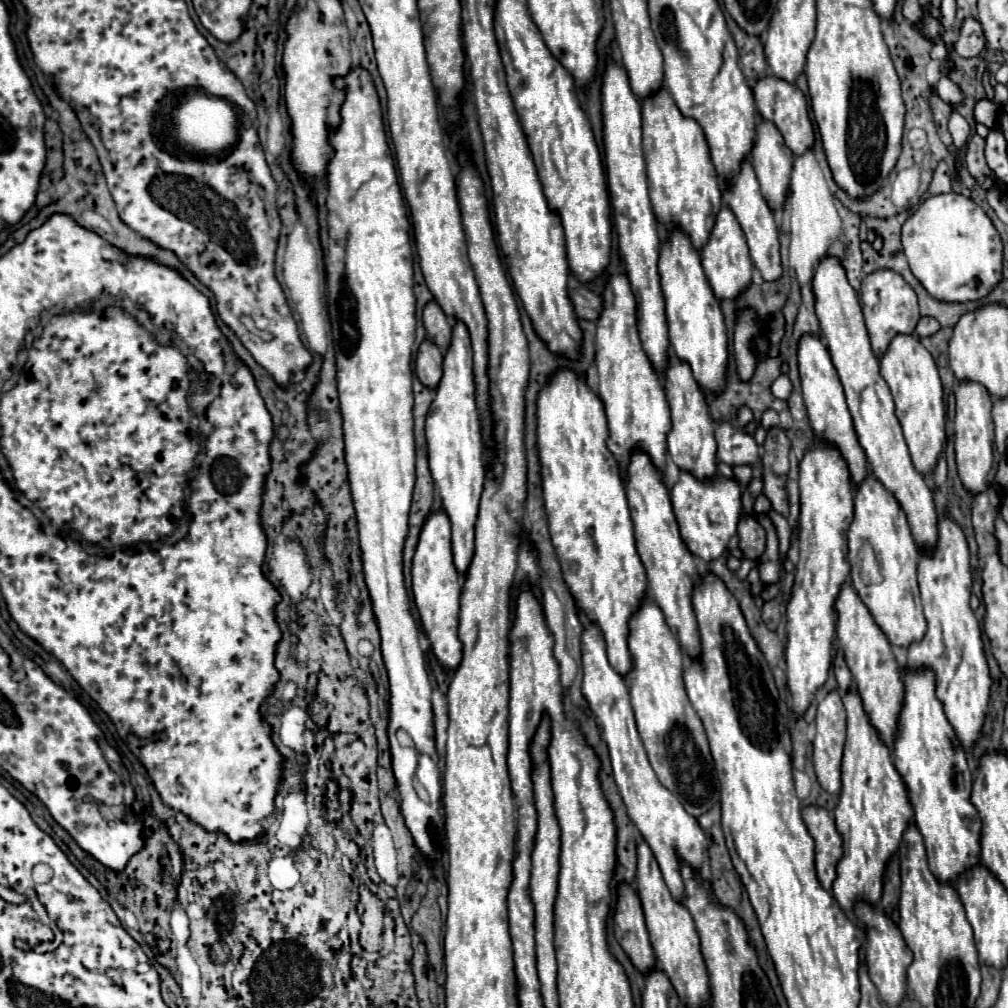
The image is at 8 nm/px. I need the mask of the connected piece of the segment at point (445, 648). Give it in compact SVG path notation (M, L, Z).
M444 511L430 513L420 531L420 541L412 563L412 593L414 593L416 609L420 613L422 627L430 639L432 653L436 655L438 663L446 673L454 673L462 657L460 639L458 639L458 611L460 611L462 581L452 563L450 521Z

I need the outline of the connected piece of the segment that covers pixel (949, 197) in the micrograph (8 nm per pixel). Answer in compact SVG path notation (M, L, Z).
M944 193L928 197L902 225L902 245L914 277L924 289L948 303L964 303L984 299L992 287L1002 279L1002 241L988 215L972 199L960 193Z

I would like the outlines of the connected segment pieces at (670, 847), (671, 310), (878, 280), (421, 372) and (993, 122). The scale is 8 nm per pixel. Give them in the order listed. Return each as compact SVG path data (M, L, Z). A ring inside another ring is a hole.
M596 623L586 625L580 641L582 641L582 671L584 671L582 695L596 719L600 737L608 747L612 775L614 775L618 793L628 809L630 819L636 823L644 841L650 845L670 893L678 901L682 901L684 883L680 877L678 857L688 861L694 869L702 869L706 835L702 833L698 821L684 811L680 801L672 795L672 791L668 791L658 781L654 769L650 767L648 755L646 755L640 735L636 731L636 721L634 721L634 713L630 707L630 693L628 693L626 679L608 663L606 643L604 643L600 627ZM676 851L678 851L678 857L676 857Z
M674 227L660 245L658 273L666 303L666 319L670 329L670 345L676 357L692 367L692 373L702 389L724 389L724 369L728 363L728 337L720 311L720 303L702 271L700 253L692 247L690 237Z
M880 269L862 281L860 287L860 305L866 321L866 329L870 335L872 351L876 357L882 357L888 349L888 341L892 341L898 333L914 333L916 323L920 319L918 313L918 297L914 289L904 281L904 277L892 269Z
M424 341L416 355L416 375L420 383L428 389L436 389L442 379L442 351L432 343Z
M980 99L974 107L974 117L976 117L976 123L984 123L986 127L994 129L998 127L998 109L992 101L988 99Z

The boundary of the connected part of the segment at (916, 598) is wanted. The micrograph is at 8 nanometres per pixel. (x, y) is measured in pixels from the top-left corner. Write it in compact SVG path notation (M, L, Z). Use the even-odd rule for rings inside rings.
M870 473L866 479L858 485L856 497L854 497L854 521L848 529L848 559L852 565L852 585L864 605L870 609L874 621L884 631L888 641L898 647L908 647L912 641L920 641L926 629L926 619L922 611L918 581L916 581L916 565L918 565L918 545L912 537L906 513L902 511L896 497ZM870 543L878 561L878 571L882 581L870 583L866 577L862 577L862 559L860 551L862 545Z

